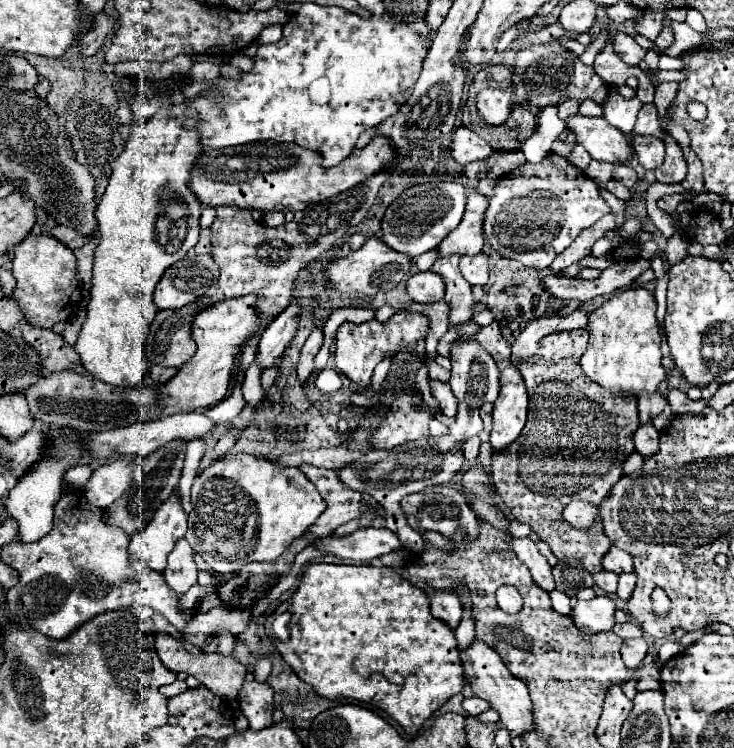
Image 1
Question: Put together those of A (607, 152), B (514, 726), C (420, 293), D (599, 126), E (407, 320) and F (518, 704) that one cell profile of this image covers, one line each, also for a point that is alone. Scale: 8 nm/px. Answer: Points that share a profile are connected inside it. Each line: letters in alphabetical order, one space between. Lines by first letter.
A D
B F
C
E

